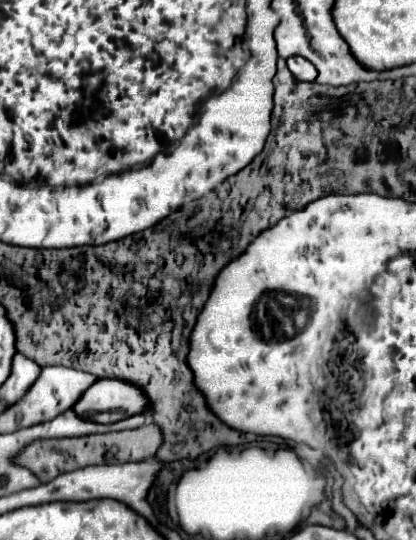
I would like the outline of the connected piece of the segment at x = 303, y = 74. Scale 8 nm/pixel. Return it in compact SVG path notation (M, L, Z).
M292 56L288 58L288 68L292 72L294 78L302 80L302 82L314 82L316 76L318 76L318 70L314 68L312 62L308 62L306 58L302 56Z

